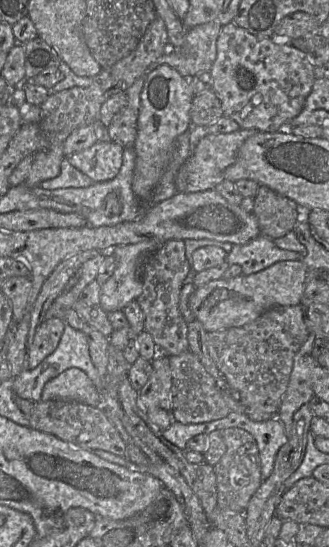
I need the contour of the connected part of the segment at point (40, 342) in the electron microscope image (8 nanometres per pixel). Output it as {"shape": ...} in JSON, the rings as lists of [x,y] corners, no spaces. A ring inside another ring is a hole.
{"shape":[[[57,317],[45,318],[34,333],[29,348],[27,368],[36,368],[58,346],[64,332],[65,322]]]}

